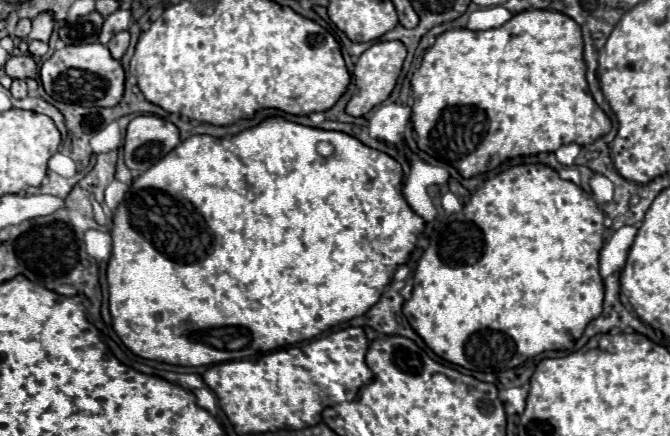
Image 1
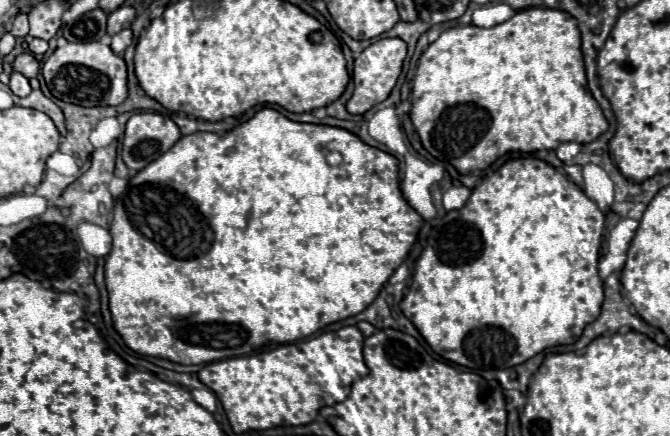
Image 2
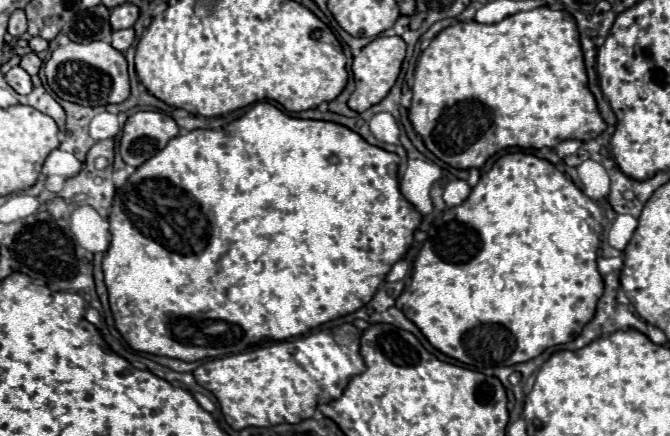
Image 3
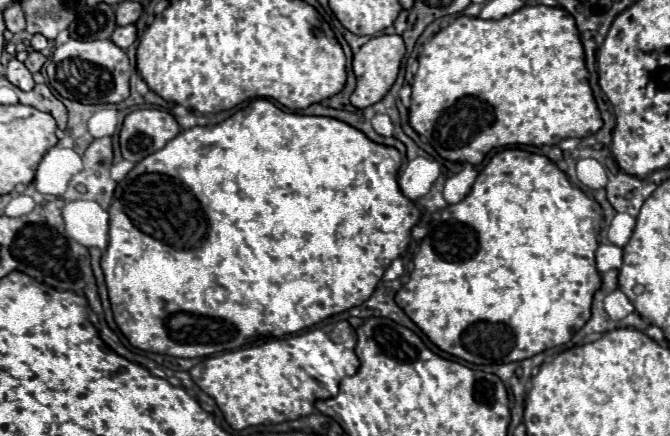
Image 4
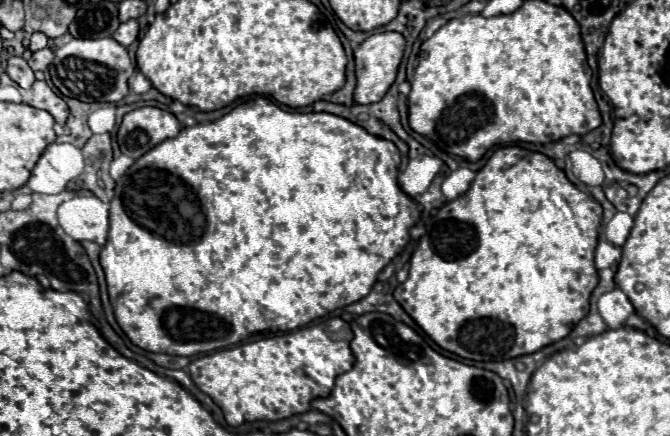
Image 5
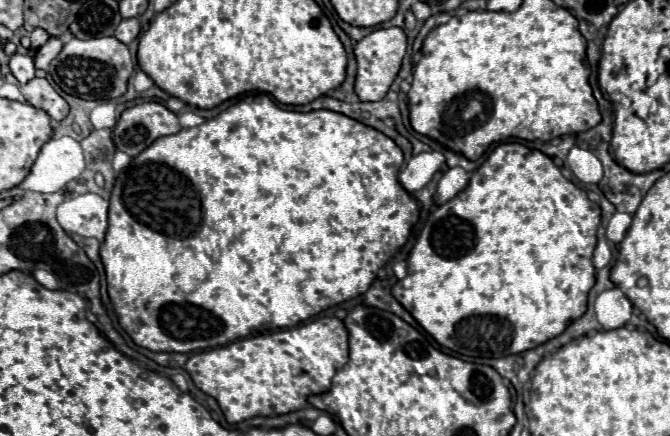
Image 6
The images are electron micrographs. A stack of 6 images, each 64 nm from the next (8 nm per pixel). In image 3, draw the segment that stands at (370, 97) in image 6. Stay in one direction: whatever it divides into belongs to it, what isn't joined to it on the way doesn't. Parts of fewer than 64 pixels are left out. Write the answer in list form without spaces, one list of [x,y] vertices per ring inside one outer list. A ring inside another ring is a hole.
[[[378,36],[374,38],[368,46],[364,46],[360,50],[358,56],[354,56],[354,64],[352,64],[352,74],[356,80],[356,90],[352,92],[348,106],[356,112],[364,112],[370,106],[378,104],[394,86],[400,68],[402,68],[402,60],[406,56],[406,44],[400,36]]]

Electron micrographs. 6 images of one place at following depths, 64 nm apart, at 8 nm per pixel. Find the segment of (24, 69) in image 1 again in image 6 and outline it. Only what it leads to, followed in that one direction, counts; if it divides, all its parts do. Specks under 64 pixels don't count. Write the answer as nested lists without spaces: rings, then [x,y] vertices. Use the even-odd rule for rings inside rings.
[[[50,38],[36,54],[34,54],[34,64],[36,64],[36,68],[48,68],[48,64],[60,54],[60,50],[62,50],[62,46],[64,46],[64,42],[60,40],[60,38]]]

